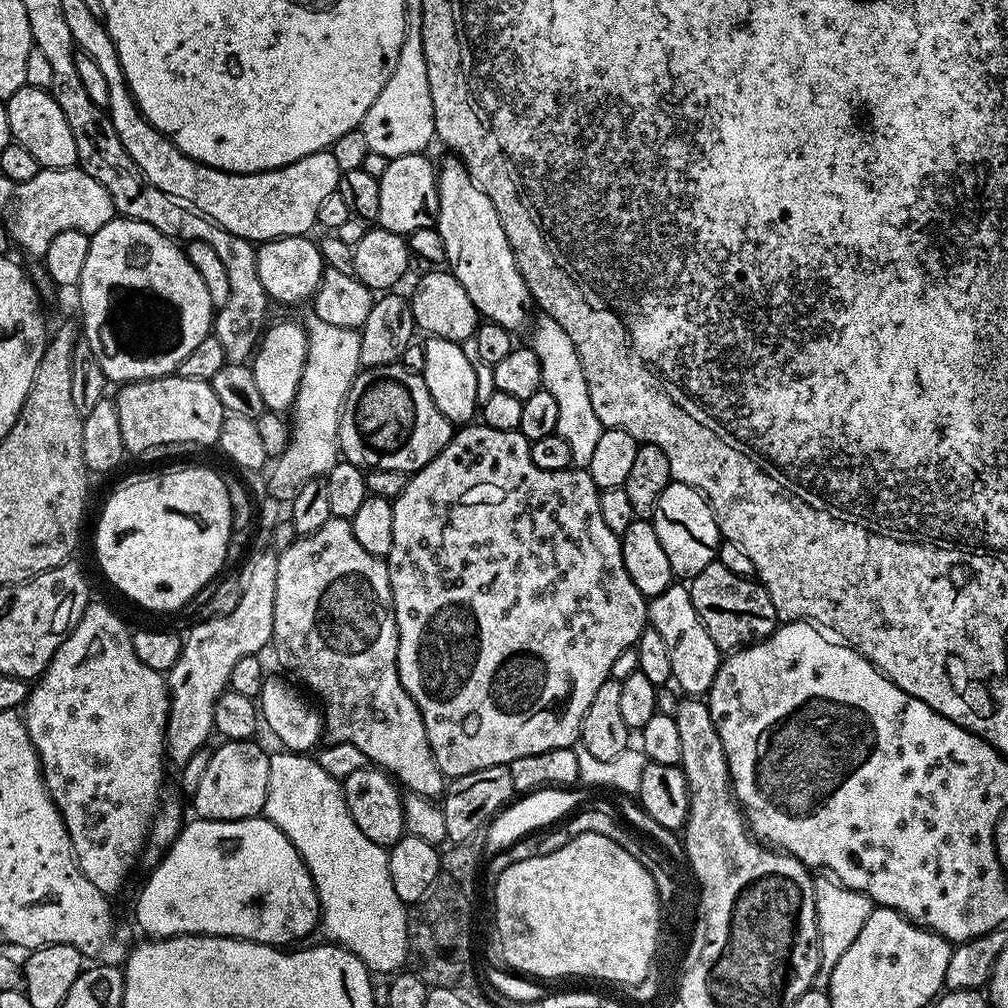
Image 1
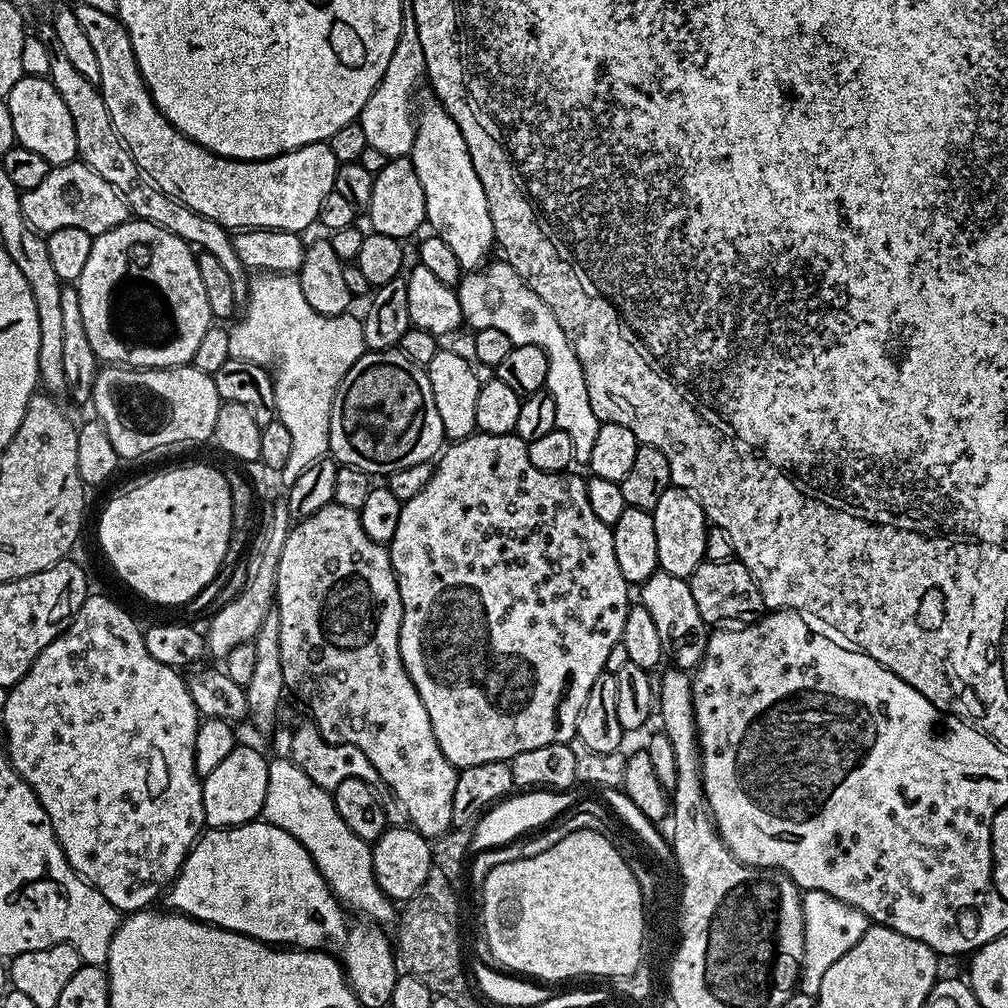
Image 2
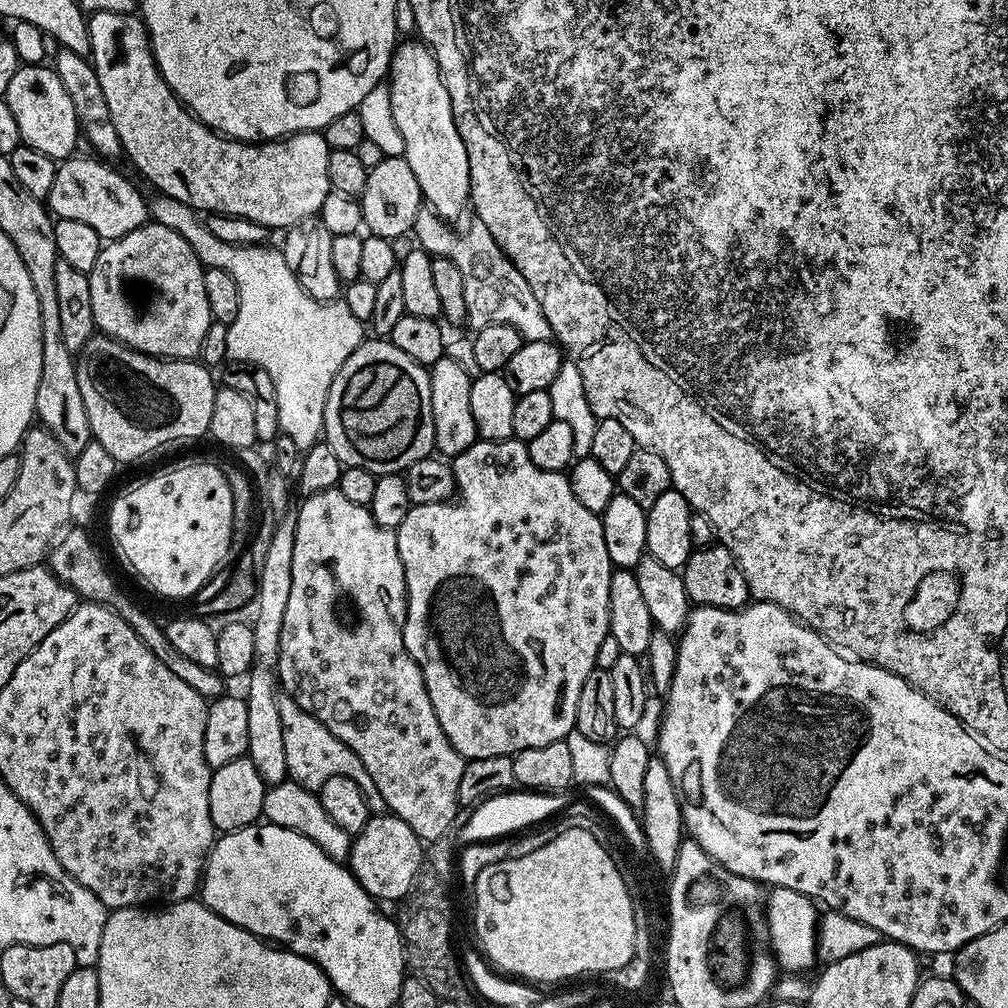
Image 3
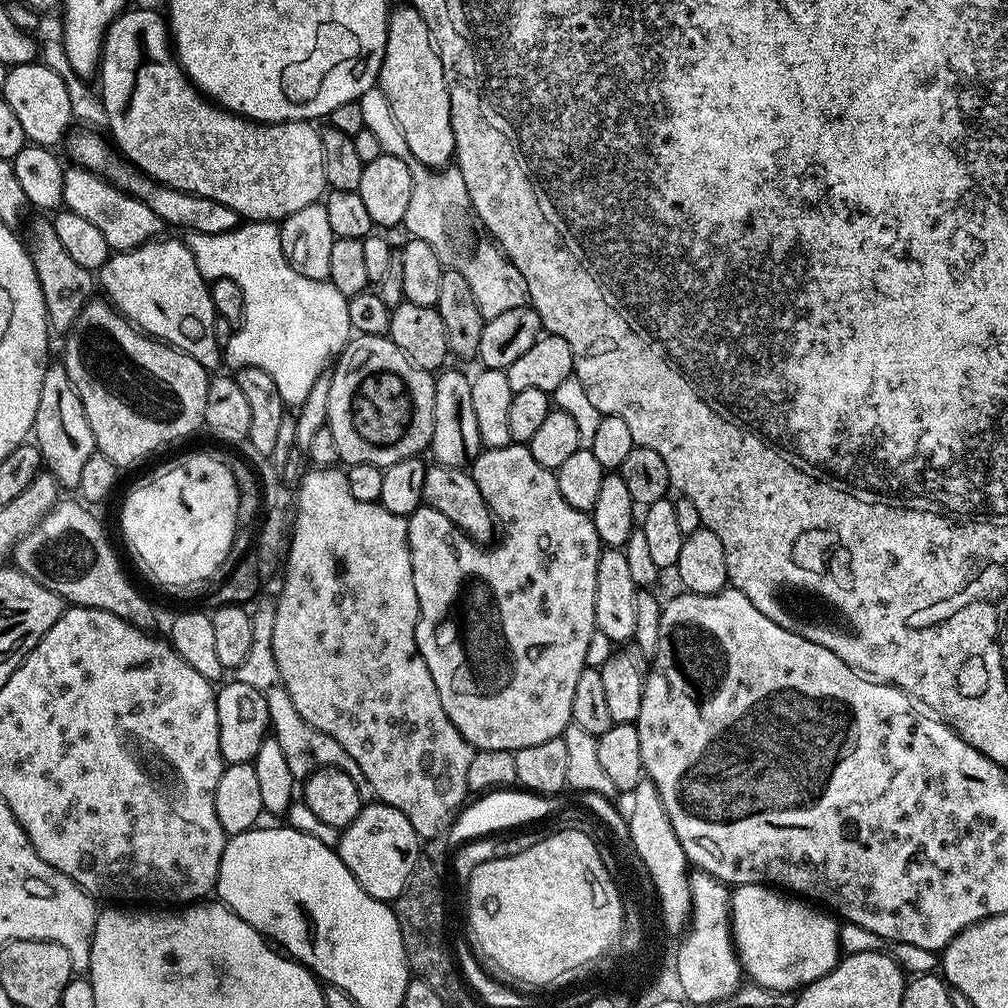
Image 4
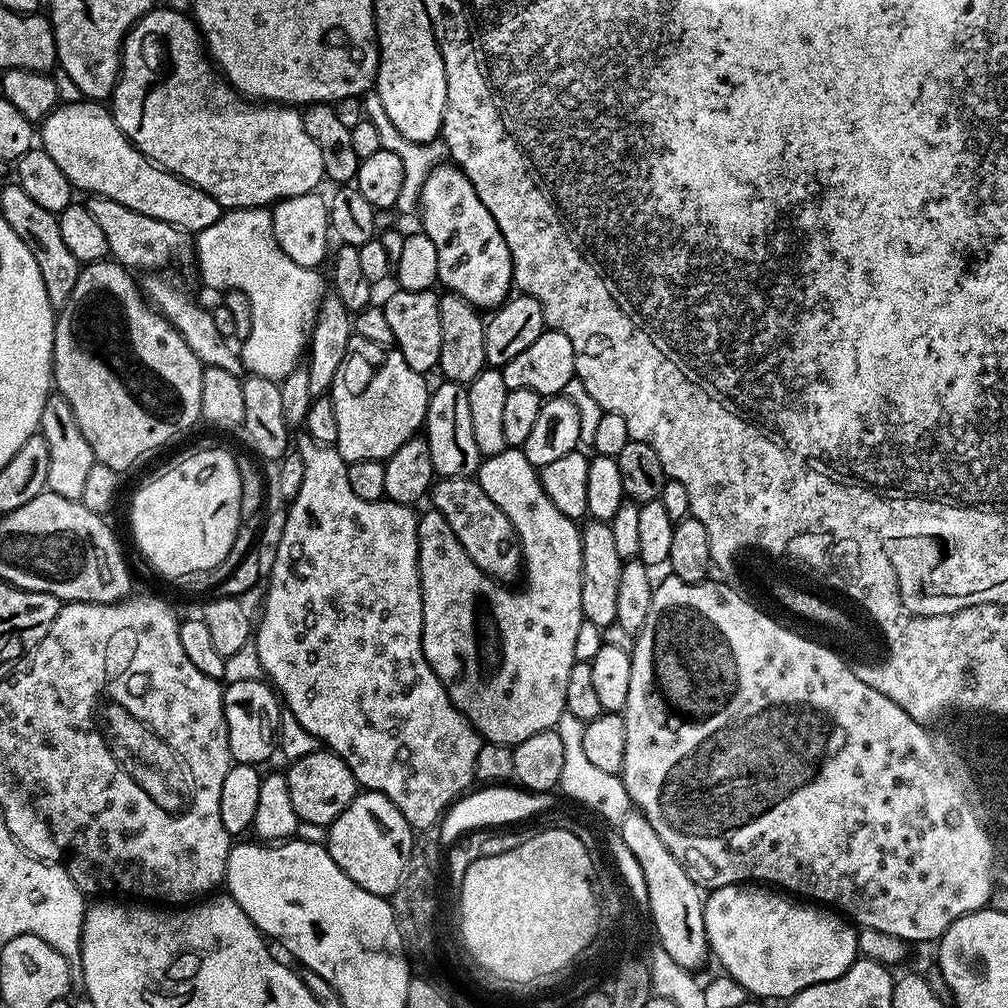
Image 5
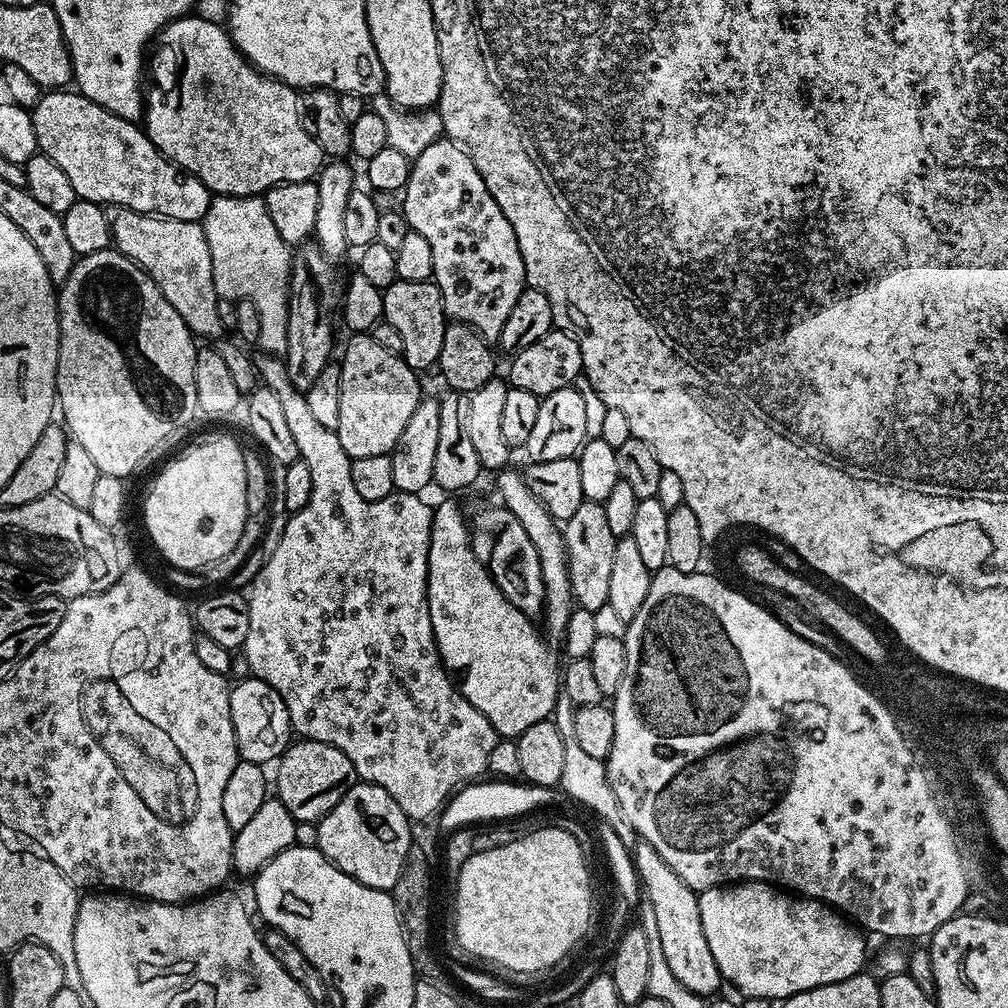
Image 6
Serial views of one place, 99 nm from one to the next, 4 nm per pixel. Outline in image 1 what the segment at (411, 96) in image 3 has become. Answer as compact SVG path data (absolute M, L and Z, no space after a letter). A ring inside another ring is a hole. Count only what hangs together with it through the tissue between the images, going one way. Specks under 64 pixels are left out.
M448 154L445 157L444 161L439 161L436 174L438 214L434 225L442 238L444 260L452 275L458 278L458 282L462 282L462 290L470 294L470 302L474 302L477 313L485 321L509 330L517 330L516 328L522 327L527 322L528 304L530 308L528 284L516 265L517 253L512 250L512 241L498 218L498 210L494 210L494 202L490 202L488 195L472 181L459 156Z

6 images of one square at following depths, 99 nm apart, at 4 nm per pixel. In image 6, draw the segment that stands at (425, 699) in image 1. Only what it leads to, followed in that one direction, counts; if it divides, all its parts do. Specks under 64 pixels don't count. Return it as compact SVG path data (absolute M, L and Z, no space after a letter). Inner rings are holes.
M514 468L501 469L495 476L497 476L496 488L501 498L499 501L522 523L526 534L529 535L535 549L538 550L544 586L542 621L544 620L547 636L552 640L556 640L556 642L561 641L564 637L566 623L568 623L574 607L563 531L546 508L534 498L534 494L530 493L529 487L524 482L523 475L518 470L516 472ZM444 499L448 500L442 501L440 505L437 503L432 513L430 554L428 555L428 609L430 610L430 622L434 626L434 638L438 646L440 661L443 662L444 667L447 668L449 673L458 681L460 692L470 702L470 706L474 706L478 710L482 710L482 714L486 714L490 726L494 726L497 737L515 738L523 734L529 726L534 726L534 722L547 720L555 713L557 696L562 692L562 668L559 663L556 665L556 658L552 655L552 650L547 642L539 638L534 627L528 625L531 624L528 617L519 612L519 610L504 597L502 590L498 590L498 586L492 581L492 577L488 575L485 561L478 555L477 549L472 547L469 521L466 519L466 516L463 516L463 514L456 509L456 504L452 501L455 499Z

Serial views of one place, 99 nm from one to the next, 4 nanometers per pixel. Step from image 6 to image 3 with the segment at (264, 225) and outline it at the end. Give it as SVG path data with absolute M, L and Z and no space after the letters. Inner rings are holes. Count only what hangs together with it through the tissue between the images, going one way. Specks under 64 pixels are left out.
M152 194L152 196L149 195L147 197L147 201L149 217L151 217L155 223L166 226L178 234L182 234L182 238L186 238L186 242L190 242L194 254L200 259L201 264L203 264L205 268L226 270L226 274L230 274L230 278L234 278L234 282L238 282L238 318L234 318L234 322L228 325L228 337L226 338L228 360L254 362L258 366L262 366L262 370L266 370L266 374L270 374L270 378L274 378L274 390L276 391L276 401L278 402L278 422L280 423L280 432L291 438L294 442L294 446L298 446L302 450L307 450L315 446L315 444L321 439L324 430L324 411L326 410L326 398L328 397L330 386L334 382L338 370L342 370L342 362L346 362L346 358L350 358L350 354L354 354L354 350L358 345L364 343L366 339L366 333L364 333L365 325L358 318L354 318L354 314L350 314L350 310L344 305L343 299L337 298L329 301L316 300L310 294L306 294L306 290L302 290L302 286L298 282L294 270L290 270L290 266L286 266L286 258L279 247L268 248L269 245L267 243L231 244L230 242L222 242L222 238L214 238L214 234L210 234L207 223L197 215L193 208L186 206L182 202L178 202L178 198L170 198L163 194Z

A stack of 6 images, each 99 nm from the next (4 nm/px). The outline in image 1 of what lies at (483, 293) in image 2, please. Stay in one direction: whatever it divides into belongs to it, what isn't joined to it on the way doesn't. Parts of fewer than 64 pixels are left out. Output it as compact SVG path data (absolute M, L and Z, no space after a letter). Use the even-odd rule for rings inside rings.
M541 315L536 329L532 332L530 347L538 354L542 366L542 387L548 391L558 405L558 426L555 435L566 438L566 446L570 446L570 458L577 468L587 469L590 457L598 438L604 433L604 425L598 422L598 414L594 414L594 405L590 402L590 390L586 390L586 374L582 374L582 362L578 358L578 350L574 342L570 342L570 334L554 322L554 318Z

